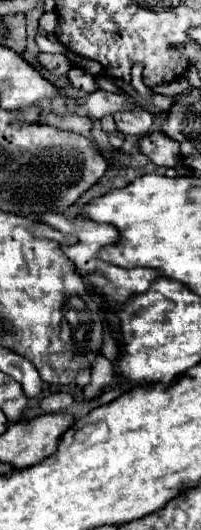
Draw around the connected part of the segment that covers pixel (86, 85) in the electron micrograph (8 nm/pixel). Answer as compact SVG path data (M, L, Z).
M71 68L69 70L69 80L71 80L71 84L75 86L75 88L79 88L79 90L83 90L83 92L95 92L97 90L97 84L95 84L95 78L93 78L93 74L89 74L87 70L81 70L81 68Z

